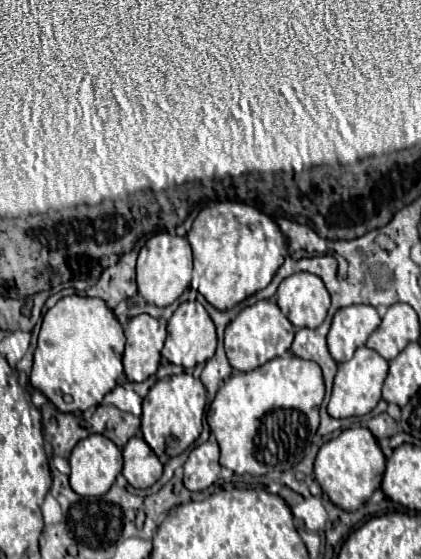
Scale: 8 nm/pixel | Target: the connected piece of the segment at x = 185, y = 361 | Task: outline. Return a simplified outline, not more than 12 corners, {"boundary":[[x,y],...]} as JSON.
{"boundary":[[199,301],[181,303],[161,355],[193,369],[213,357],[215,325]]}

